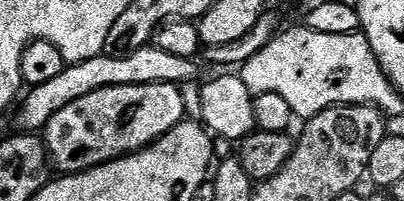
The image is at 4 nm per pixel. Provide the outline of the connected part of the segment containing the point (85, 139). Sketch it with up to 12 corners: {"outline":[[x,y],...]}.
{"outline":[[175,82],[98,88],[42,137],[57,175],[145,150],[185,121]]}

